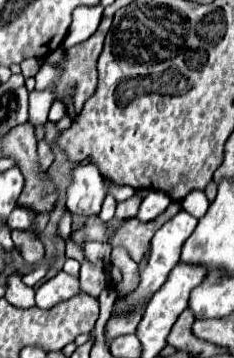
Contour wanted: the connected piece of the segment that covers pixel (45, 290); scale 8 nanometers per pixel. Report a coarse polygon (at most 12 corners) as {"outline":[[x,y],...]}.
{"outline":[[59,271],[35,291],[37,307],[53,307],[79,293],[79,279]]}

